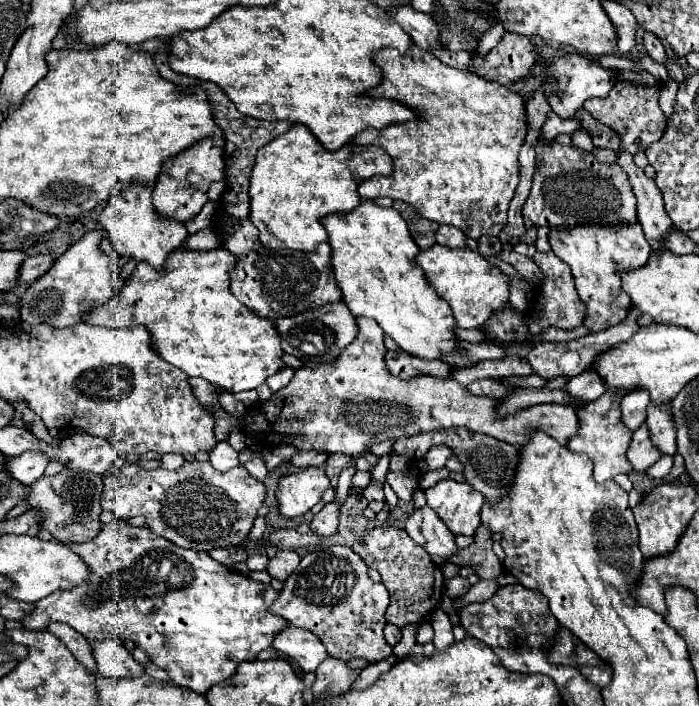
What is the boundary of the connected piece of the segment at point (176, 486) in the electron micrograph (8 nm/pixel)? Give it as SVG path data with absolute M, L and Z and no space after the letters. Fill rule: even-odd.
M125 462L119 474L105 478L105 492L101 498L103 510L111 510L119 518L143 516L145 524L157 534L167 538L169 542L181 548L193 548L199 552L209 552L213 548L239 546L247 540L247 534L253 526L257 510L265 500L263 482L251 478L243 466L233 468L229 472L219 472L211 466L211 462L185 462L179 470L145 470L137 464Z

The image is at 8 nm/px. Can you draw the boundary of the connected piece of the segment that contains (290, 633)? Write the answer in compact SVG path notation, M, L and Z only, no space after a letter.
M287 626L285 630L281 630L271 646L273 650L297 660L297 664L305 672L315 672L315 668L327 658L323 642L309 630L299 630L295 626Z

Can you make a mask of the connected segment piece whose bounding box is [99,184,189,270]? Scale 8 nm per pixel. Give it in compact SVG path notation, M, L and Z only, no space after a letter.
M129 184L121 190L111 192L111 200L103 208L99 216L99 224L107 232L107 237L113 249L120 257L133 258L137 262L149 262L155 270L161 270L165 260L169 258L171 252L183 246L185 238L189 236L185 224L175 222L175 220L159 220L153 202L151 202L153 188L143 186L143 184Z

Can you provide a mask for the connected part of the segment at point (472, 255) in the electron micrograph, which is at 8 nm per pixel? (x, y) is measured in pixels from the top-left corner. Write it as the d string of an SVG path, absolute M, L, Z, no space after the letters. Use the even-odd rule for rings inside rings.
M435 244L427 250L421 250L415 256L415 264L423 270L423 276L439 294L439 298L451 306L459 328L483 326L489 316L509 300L509 278L475 250L453 250Z

